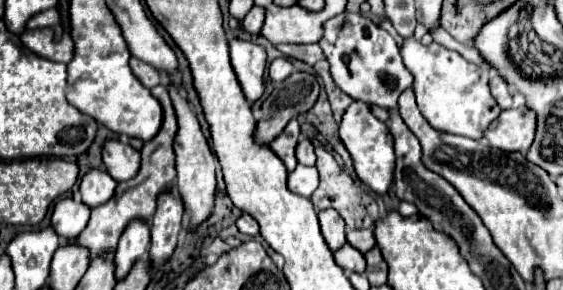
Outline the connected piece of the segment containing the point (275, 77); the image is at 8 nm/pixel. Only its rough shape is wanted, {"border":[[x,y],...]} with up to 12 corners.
{"border":[[279,57],[271,63],[269,77],[281,83],[293,73],[293,65]]}

